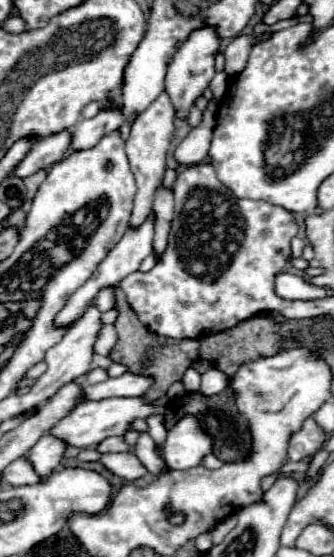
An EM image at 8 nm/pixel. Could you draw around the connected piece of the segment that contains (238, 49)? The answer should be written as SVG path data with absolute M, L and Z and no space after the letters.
M290 18L290 20L280 20L276 24L264 24L264 22L258 22L250 34L240 34L236 38L232 38L232 42L226 46L224 50L224 56L226 56L226 64L224 64L224 72L228 76L236 76L244 70L246 62L248 62L248 54L250 54L250 48L254 44L254 40L262 34L268 34L268 32L278 32L282 28L288 28L290 24L298 24L300 22L312 22L313 18Z

